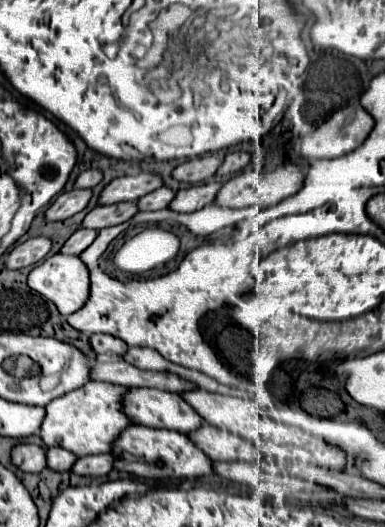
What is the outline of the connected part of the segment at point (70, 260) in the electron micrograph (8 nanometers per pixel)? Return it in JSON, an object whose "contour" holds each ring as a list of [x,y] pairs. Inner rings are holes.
{"contour":[[[56,253],[50,259],[46,259],[44,263],[36,265],[28,275],[28,285],[36,293],[40,293],[44,299],[54,303],[62,315],[70,315],[74,311],[82,309],[88,299],[88,289],[90,289],[88,269],[84,267],[84,263],[80,263],[80,259],[76,255],[62,255],[62,253]]]}

